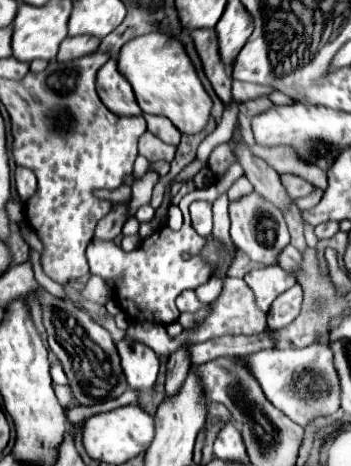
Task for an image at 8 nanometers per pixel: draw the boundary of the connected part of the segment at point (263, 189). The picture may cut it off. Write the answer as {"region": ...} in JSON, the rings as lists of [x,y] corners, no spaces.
{"region":[[[235,125],[231,141],[233,141],[233,151],[235,151],[247,179],[253,183],[255,191],[259,195],[263,195],[267,201],[275,203],[279,209],[285,209],[287,205],[291,205],[293,199],[287,199],[287,193],[283,191],[283,185],[279,183],[279,173],[275,169],[271,169],[263,159],[255,157],[251,153],[251,149],[247,147],[247,143],[241,137],[239,125]]]}

